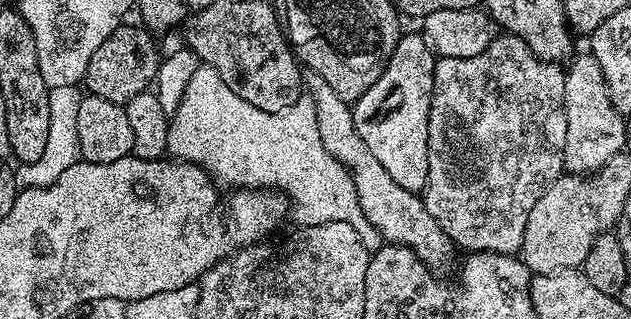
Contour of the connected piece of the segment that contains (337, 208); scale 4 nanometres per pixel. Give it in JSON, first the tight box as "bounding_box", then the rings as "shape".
{"bounding_box":[168,64,382,252],"shape":[[[201,64],[191,76],[181,97],[180,118],[181,142],[170,141],[168,148],[168,153],[174,159],[201,167],[202,170],[207,171],[214,182],[222,187],[274,189],[284,194],[291,203],[291,218],[297,221],[298,227],[328,222],[346,222],[351,224],[351,228],[355,228],[359,240],[371,252],[382,245],[381,235],[367,220],[359,204],[359,196],[355,192],[352,176],[349,175],[342,162],[336,162],[331,152],[323,148],[323,140],[319,140],[317,109],[312,98],[302,96],[292,110],[287,110],[283,114],[268,114],[255,108],[255,104],[247,104],[247,100],[235,96],[235,92],[231,92],[227,84],[223,84],[215,68]]]}

